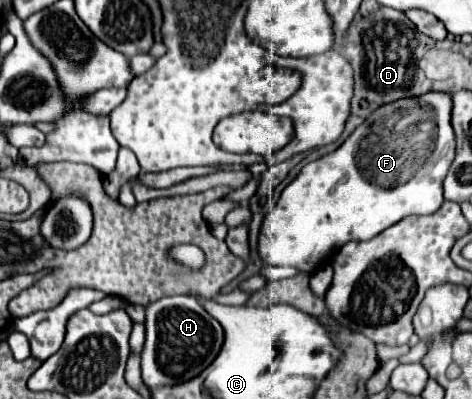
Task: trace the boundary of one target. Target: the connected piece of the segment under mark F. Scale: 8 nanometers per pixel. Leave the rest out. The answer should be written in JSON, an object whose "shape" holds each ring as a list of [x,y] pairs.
{"shape":[[[425,92],[421,96],[383,104],[373,110],[337,150],[303,166],[297,178],[281,192],[277,206],[265,218],[259,240],[263,262],[269,266],[293,266],[311,274],[323,268],[331,254],[351,240],[371,240],[407,216],[435,214],[445,202],[443,180],[455,160],[451,110],[453,102],[449,92]]]}

